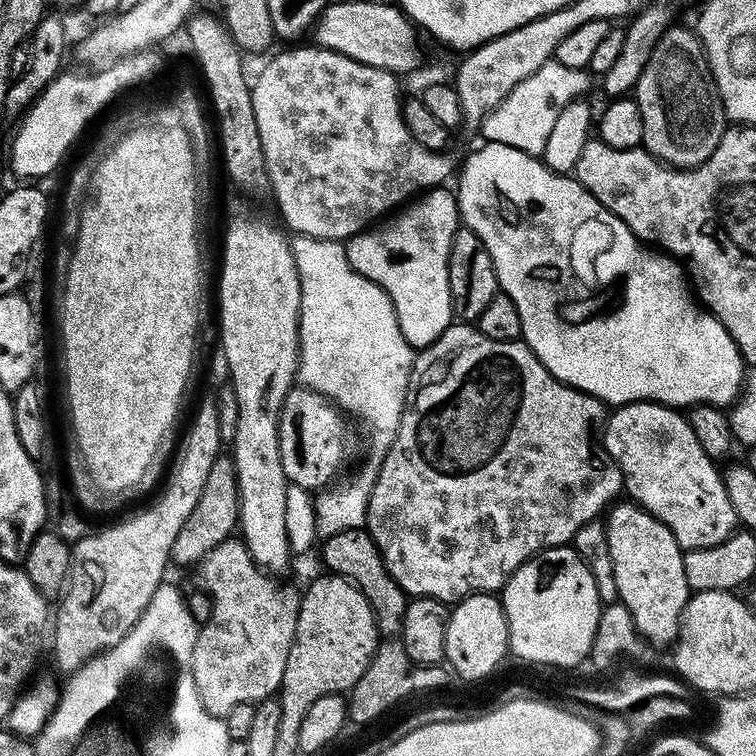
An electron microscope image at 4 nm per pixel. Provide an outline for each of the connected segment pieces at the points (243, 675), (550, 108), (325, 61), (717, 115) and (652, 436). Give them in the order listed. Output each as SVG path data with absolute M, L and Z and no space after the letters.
M240 538L214 546L199 562L198 570L199 583L212 599L212 613L196 633L192 673L202 706L222 718L241 702L256 704L279 693L298 622L301 593L275 584L272 576L254 562Z
M555 62L543 64L530 78L518 82L510 94L484 119L483 139L494 144L514 146L526 154L539 157L546 146L546 138L558 114L571 100L583 97L588 88L589 73L585 69L570 70Z
M288 46L285 52L280 52L260 73L257 74L256 80L254 76L254 83L251 85L252 101L254 102L254 118L258 118L258 134L262 138L262 150L264 151L264 157L266 158L266 166L268 167L268 183L270 185L271 195L276 195L276 204L280 207L280 216L289 224L293 229L293 233L301 236L313 236L319 240L335 240L337 242L343 242L350 239L352 236L356 236L359 232L363 232L365 228L369 227L373 222L379 221L385 214L391 213L393 210L399 209L405 202L411 201L417 194L423 193L429 188L439 188L445 183L444 179L448 175L453 175L454 164L452 168L452 160L448 157L448 154L444 152L431 152L426 150L426 146L422 146L417 140L410 134L410 130L406 126L404 121L404 114L402 111L402 95L400 96L400 84L398 81L397 73L387 72L381 68L375 68L374 66L366 66L362 62L354 62L354 58L346 58L342 54L338 54L334 50L329 48L321 48L319 46L311 46L312 48L300 48L304 46Z
M669 26L658 38L654 50L650 54L650 62L646 62L646 70L642 70L642 78L638 78L634 89L634 99L638 110L642 110L642 147L651 156L674 168L696 168L718 146L726 127L724 101L716 88L716 80L708 68L708 58L704 55L704 47L700 37L691 27L676 28Z
M636 400L633 404L622 404L616 412L607 417L604 425L604 449L620 467L624 475L623 491L629 492L631 499L645 508L654 518L658 518L674 534L681 548L709 548L720 544L727 536L737 531L738 521L734 506L730 506L728 491L722 479L722 472L714 461L698 446L694 430L690 430L687 415L666 404L654 404L650 400Z

